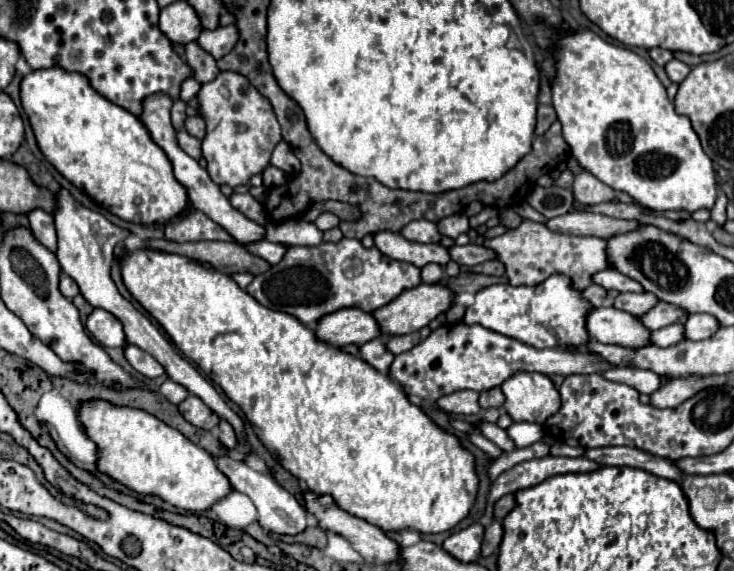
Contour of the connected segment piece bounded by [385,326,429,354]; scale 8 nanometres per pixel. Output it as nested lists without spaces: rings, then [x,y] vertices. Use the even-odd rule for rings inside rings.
[[[425,326],[425,328],[417,330],[417,332],[411,332],[411,334],[389,336],[389,338],[385,340],[385,344],[387,344],[387,348],[389,348],[393,354],[401,354],[401,352],[407,352],[409,348],[417,346],[417,344],[419,344],[427,334],[429,334],[429,328]]]

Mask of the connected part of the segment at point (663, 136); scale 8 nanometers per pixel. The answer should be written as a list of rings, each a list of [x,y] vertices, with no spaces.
[[[589,28],[559,30],[559,40],[551,52],[555,76],[551,80],[553,106],[563,124],[563,138],[579,164],[613,190],[627,192],[635,202],[651,210],[711,210],[717,198],[717,176],[709,156],[703,152],[687,116],[675,112],[665,86],[653,68],[639,54],[609,44]]]

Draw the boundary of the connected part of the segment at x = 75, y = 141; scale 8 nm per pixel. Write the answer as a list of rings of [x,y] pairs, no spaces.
[[[55,66],[55,68],[47,68],[47,70],[31,70],[31,72],[29,72],[27,76],[23,76],[23,80],[21,80],[21,106],[23,106],[23,110],[25,110],[27,118],[29,118],[29,124],[31,124],[33,132],[35,132],[35,138],[37,138],[37,144],[39,144],[43,156],[45,156],[71,184],[75,184],[77,188],[83,188],[95,202],[103,204],[103,208],[107,208],[111,214],[119,216],[119,218],[125,220],[125,222],[133,222],[133,224],[163,224],[163,222],[171,220],[173,216],[181,214],[185,208],[189,208],[185,188],[175,180],[175,176],[173,176],[173,166],[171,166],[167,154],[153,142],[153,138],[151,138],[149,130],[145,128],[145,124],[143,124],[137,116],[133,116],[131,112],[127,112],[125,108],[121,108],[121,106],[109,102],[105,96],[101,96],[101,94],[89,84],[89,78],[87,78],[87,76],[83,76],[83,74],[79,74],[79,72],[67,72],[67,70],[57,68],[57,66]]]

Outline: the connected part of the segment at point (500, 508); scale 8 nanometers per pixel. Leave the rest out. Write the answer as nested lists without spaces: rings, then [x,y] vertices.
[[[515,494],[503,496],[503,498],[497,502],[497,506],[495,506],[495,518],[501,522],[501,520],[513,510],[513,506],[515,506]]]

